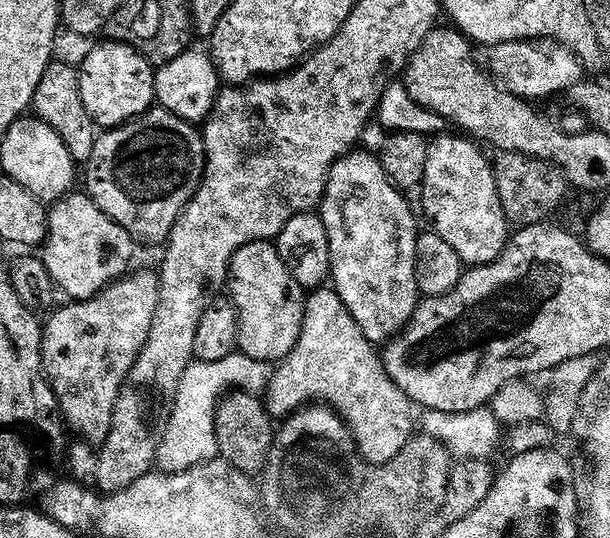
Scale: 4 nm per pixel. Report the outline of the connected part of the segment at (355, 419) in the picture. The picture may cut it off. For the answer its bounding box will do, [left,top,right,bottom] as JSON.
[263,286,415,466]

